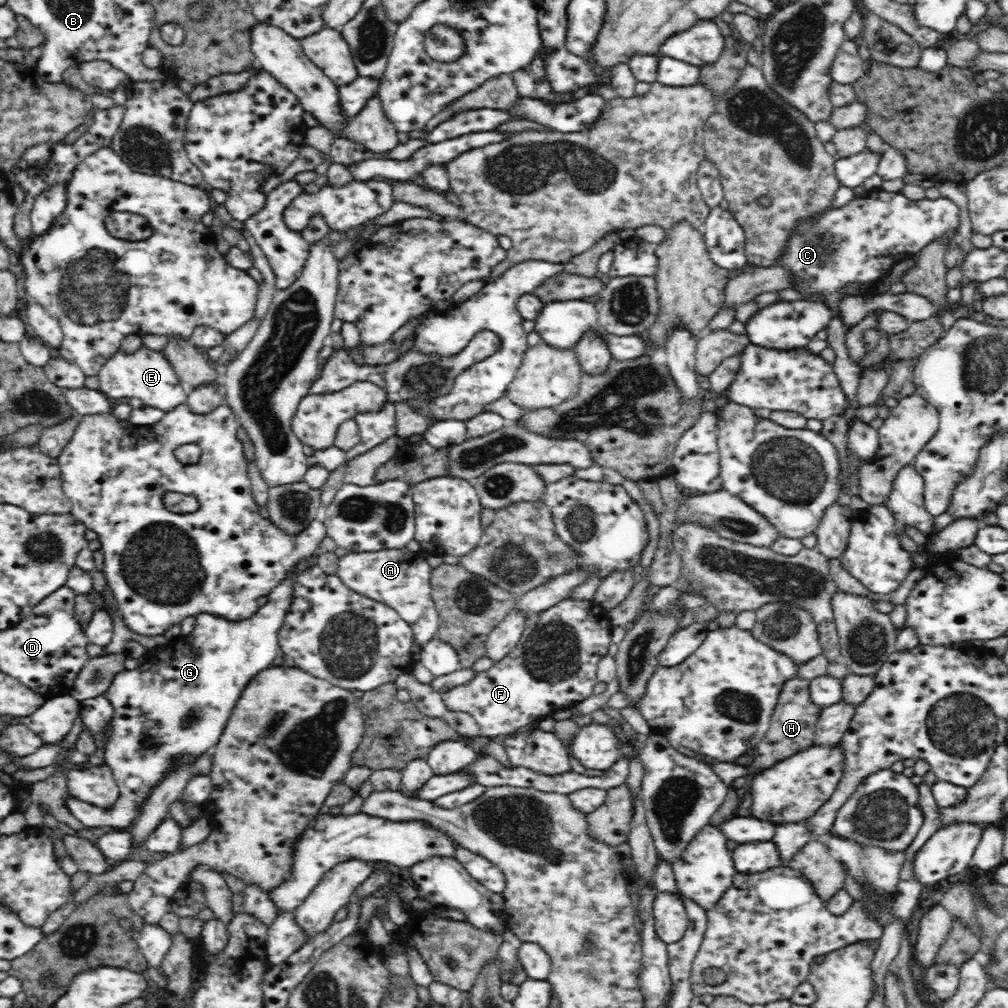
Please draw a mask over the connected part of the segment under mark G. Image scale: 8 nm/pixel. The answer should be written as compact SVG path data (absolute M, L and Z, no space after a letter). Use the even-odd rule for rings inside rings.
M316 555L296 563L289 570L286 578L267 594L268 601L250 618L233 621L208 613L196 615L196 624L190 634L181 636L181 639L177 637L156 650L149 650L144 663L135 669L125 668L114 676L110 688L103 694L114 709L110 721L112 734L105 746L104 763L112 770L120 795L112 808L98 808L68 796L67 808L83 826L88 828L108 826L125 830L136 822L139 809L151 791L175 770L177 759L185 757L198 759L205 753L211 753L214 746L219 744L219 739L242 691L261 670L274 666L274 658L281 654L278 636L284 616L287 615L293 599L294 578L314 564L317 564ZM195 715L192 724L186 727L184 720Z

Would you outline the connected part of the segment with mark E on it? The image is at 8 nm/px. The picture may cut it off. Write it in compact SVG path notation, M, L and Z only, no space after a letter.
M142 346L137 352L114 352L103 364L98 374L99 390L108 398L140 400L152 408L166 413L182 404L187 403L189 390L182 384L174 372L172 365L160 351L150 350Z

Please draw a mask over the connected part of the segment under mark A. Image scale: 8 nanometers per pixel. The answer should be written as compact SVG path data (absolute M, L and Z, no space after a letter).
M405 547L402 549L380 549L379 552L350 551L339 558L336 574L350 590L393 608L402 617L402 620L411 625L413 640L422 647L428 640L436 637L435 634L440 626L439 612L431 593L432 587L429 581L432 570L432 567L428 565L428 561L426 561L426 557L422 553L411 552Z

